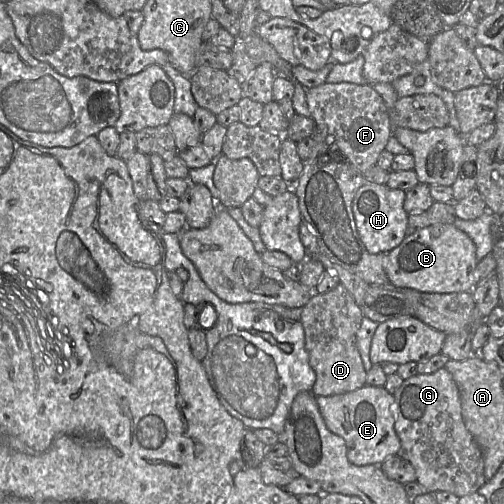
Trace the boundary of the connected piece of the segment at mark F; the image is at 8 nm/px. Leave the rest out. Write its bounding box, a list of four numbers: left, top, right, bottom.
[306,82,393,173]

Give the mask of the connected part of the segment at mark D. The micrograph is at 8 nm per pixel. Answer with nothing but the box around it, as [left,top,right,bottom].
[301,283,367,397]

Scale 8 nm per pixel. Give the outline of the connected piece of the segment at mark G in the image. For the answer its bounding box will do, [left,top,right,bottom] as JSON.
[393,367,486,498]

